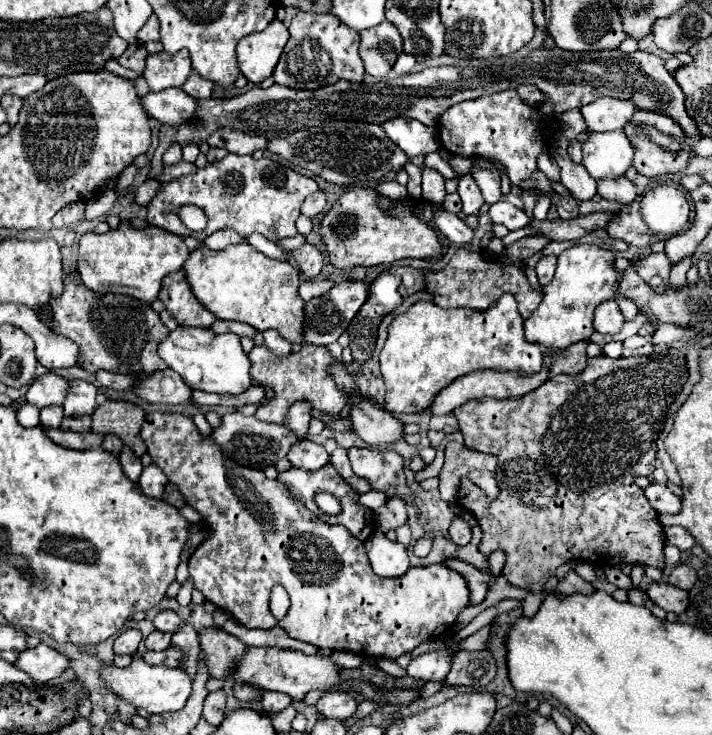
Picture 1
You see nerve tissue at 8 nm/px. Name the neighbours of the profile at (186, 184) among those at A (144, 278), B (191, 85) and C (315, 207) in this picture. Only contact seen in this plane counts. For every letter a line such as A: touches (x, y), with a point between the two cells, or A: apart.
A: touches (165, 230)
B: apart
C: touches (306, 198)

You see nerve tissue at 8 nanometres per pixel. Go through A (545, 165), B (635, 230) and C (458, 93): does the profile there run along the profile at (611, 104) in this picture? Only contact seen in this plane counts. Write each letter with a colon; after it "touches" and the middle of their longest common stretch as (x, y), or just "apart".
A: apart
B: apart
C: touches (614, 97)

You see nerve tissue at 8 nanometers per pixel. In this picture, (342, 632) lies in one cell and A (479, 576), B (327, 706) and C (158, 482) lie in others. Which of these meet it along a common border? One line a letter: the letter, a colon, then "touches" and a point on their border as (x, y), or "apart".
A: touches (461, 576)
B: apart
C: touches (162, 471)

